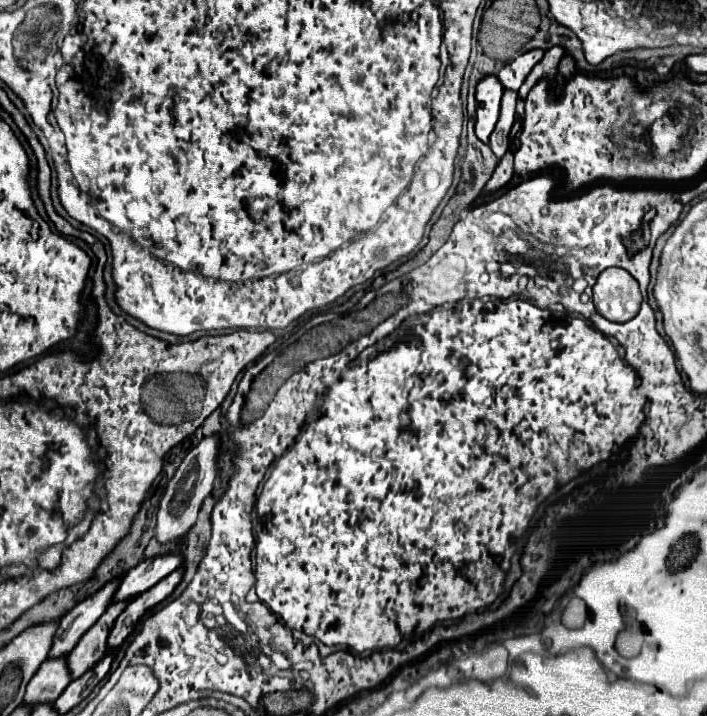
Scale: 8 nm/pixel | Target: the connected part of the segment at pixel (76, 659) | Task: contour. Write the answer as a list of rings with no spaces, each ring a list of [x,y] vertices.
[[[130,600],[110,604],[108,610],[98,618],[98,622],[82,636],[82,640],[68,654],[72,678],[82,676],[86,670],[90,670],[102,658],[102,654],[106,652],[106,640],[108,640],[110,628],[114,626],[114,620],[118,618],[118,614],[122,614],[122,610],[128,606],[128,602]]]

